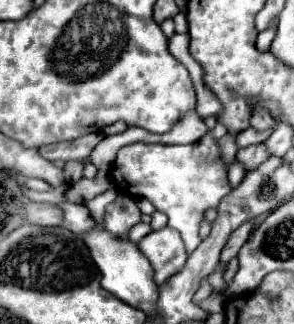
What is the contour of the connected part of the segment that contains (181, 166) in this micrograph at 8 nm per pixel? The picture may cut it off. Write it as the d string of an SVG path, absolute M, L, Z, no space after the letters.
M210 131L188 145L126 145L116 155L111 176L118 191L132 197L146 197L158 211L166 213L168 225L182 235L188 253L200 245L198 229L206 209L218 207L220 199L232 191L218 141Z

